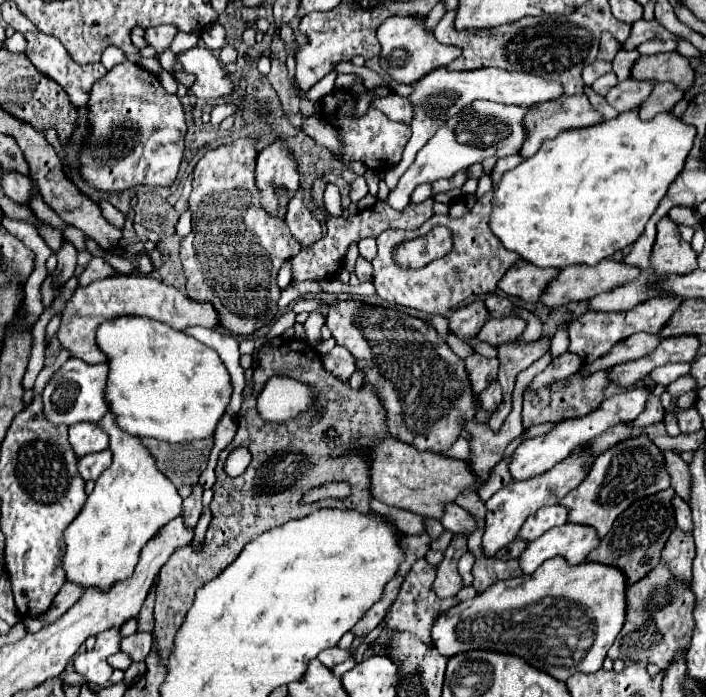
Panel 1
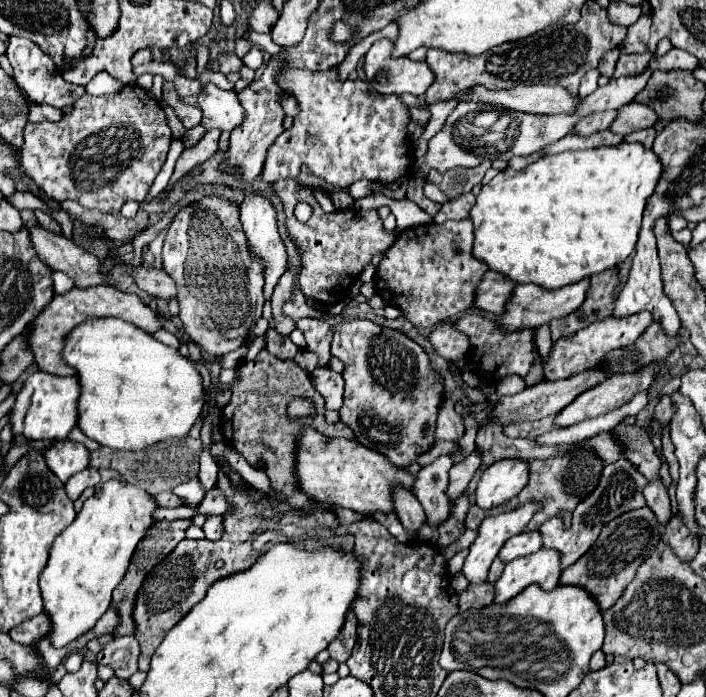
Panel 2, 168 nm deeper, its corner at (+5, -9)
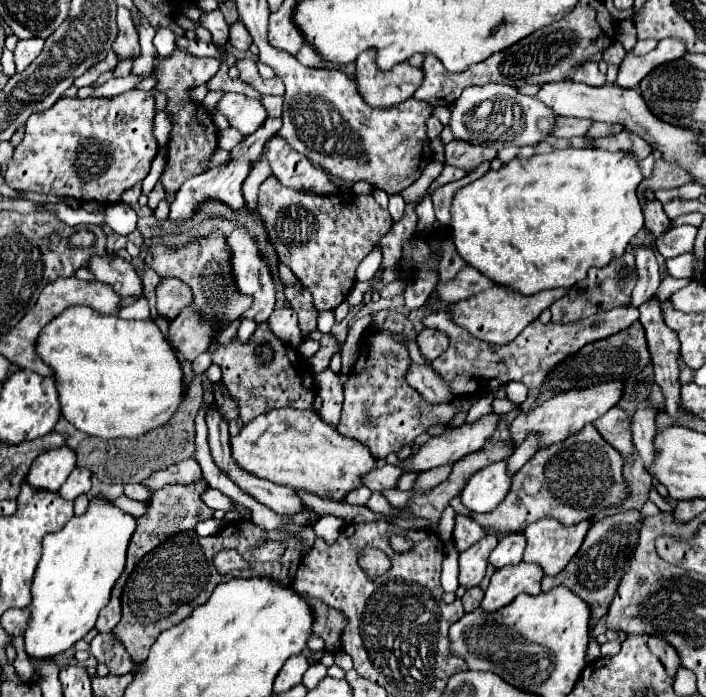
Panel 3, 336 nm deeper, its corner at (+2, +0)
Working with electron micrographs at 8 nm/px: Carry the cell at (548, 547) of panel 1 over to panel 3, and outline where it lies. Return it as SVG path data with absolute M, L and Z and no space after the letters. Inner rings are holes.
M517 563L511 567L501 567L493 573L491 583L481 601L481 609L497 611L511 603L519 593L539 595L543 581L543 569L537 563Z

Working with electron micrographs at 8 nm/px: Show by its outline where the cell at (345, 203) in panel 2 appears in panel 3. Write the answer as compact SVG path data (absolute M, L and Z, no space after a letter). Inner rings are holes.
M279 135L267 141L265 153L273 169L273 175L285 187L289 189L309 187L309 189L315 189L319 195L335 195L339 191L339 187L331 183L325 171L311 165L309 159L305 159L297 151L291 151L291 147Z

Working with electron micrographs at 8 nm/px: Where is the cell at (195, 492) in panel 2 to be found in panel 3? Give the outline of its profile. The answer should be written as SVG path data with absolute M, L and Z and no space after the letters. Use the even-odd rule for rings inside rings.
M195 459L181 461L177 465L167 467L165 471L155 471L149 479L145 479L145 485L151 489L161 489L163 485L191 485L201 479L201 467Z

